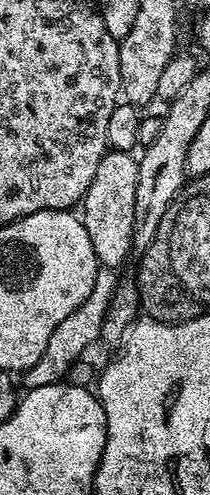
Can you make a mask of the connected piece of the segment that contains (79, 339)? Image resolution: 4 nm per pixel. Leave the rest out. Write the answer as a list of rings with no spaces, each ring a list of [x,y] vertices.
[[[100,267],[97,282],[93,282],[93,290],[89,290],[89,298],[85,298],[85,302],[77,305],[73,314],[69,314],[69,318],[65,318],[65,322],[61,322],[61,326],[53,330],[49,338],[49,346],[45,346],[45,354],[41,354],[41,358],[37,358],[37,362],[33,362],[33,366],[22,373],[21,380],[24,380],[27,388],[60,383],[66,377],[63,375],[70,370],[71,363],[95,339],[98,341],[102,337],[103,319],[107,317],[107,304],[111,301],[111,294],[117,287],[115,276],[117,276],[116,269]]]

